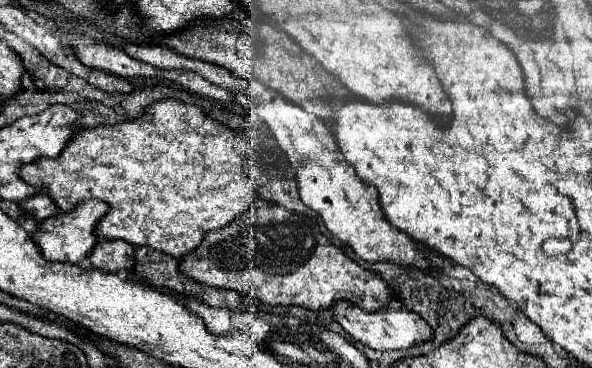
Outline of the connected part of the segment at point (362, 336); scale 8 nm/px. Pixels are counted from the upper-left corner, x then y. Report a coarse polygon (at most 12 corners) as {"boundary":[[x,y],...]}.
{"boundary":[[345,300],[333,318],[373,350],[407,350],[433,336],[415,312],[365,312]]}

